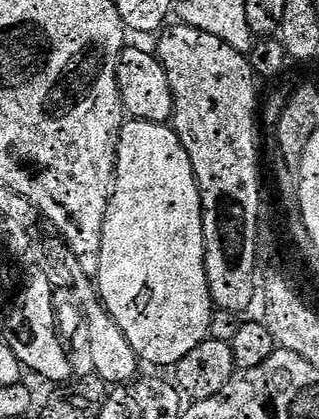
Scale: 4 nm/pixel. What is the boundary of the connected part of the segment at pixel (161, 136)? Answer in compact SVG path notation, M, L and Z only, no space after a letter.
M128 119L120 127L117 133L117 147L115 149L115 170L113 173L112 190L108 195L107 213L103 216L103 233L99 243L99 271L95 273L93 280L97 285L97 296L107 313L117 322L123 339L133 346L135 355L144 365L160 364L161 367L170 369L189 350L193 350L208 339L211 328L211 312L213 305L209 286L205 278L205 246L203 245L203 211L201 210L201 194L193 174L193 166L189 162L189 154L181 142L181 138L175 133L174 127L167 124L158 124L149 120Z

